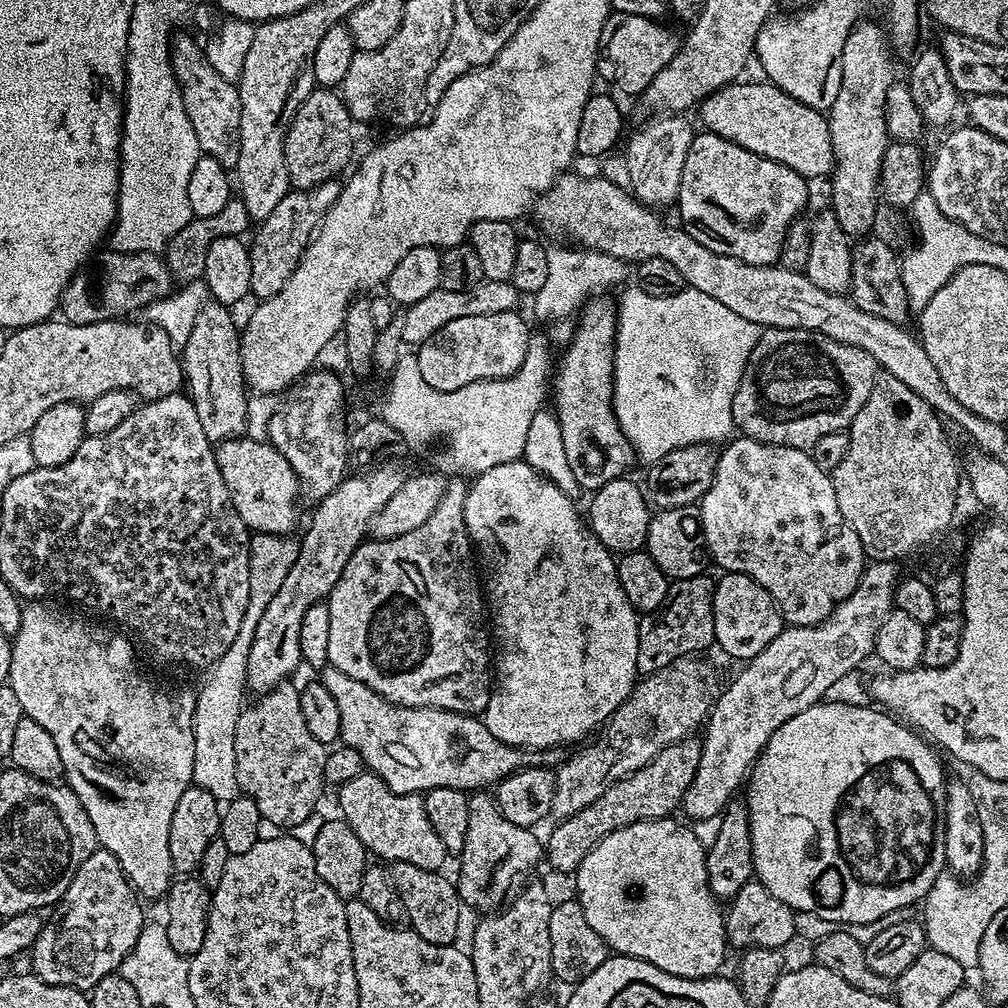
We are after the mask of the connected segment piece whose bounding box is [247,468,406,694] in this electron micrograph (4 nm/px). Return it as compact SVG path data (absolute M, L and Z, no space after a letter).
M372 468L361 476L349 475L331 492L325 500L319 501L312 512L312 521L299 539L300 553L297 561L290 566L285 582L270 601L266 614L258 623L250 647L247 687L263 694L278 688L289 679L296 667L301 667L298 633L302 630L302 618L310 606L327 601L334 590L346 562L369 535L372 519L379 514L382 506L398 494L404 485L405 473L396 468Z

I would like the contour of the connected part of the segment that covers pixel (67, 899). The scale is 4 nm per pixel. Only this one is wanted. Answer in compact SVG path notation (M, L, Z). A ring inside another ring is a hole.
M97 847L96 851L90 854L90 858L82 862L78 874L74 874L70 886L60 897L58 901L60 913L56 916L56 928L45 927L32 943L31 971L47 984L91 990L102 977L113 975L119 969L120 964L138 941L139 932L143 930L146 923L146 917L140 909L139 902L141 903L137 893L120 868L118 858L112 852L107 852L105 848Z

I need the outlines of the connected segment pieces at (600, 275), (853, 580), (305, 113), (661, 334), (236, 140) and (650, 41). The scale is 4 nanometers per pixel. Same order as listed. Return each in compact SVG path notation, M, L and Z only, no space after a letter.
M560 246L564 248L548 248L549 264L546 265L546 283L542 286L542 290L534 293L534 300L536 300L536 316L540 320L564 320L567 316L575 317L580 309L589 300L593 299L597 294L602 294L606 288L612 288L615 284L623 285L624 279L629 279L630 268L627 263L618 258L614 258L605 252L591 252L588 248L581 248L579 246Z
M747 438L739 439L733 439L731 442L723 445L723 448L725 447L724 452L722 448L722 451L716 457L713 484L698 501L698 509L700 508L698 519L700 532L702 537L704 536L704 544L708 547L708 552L712 555L713 562L720 567L720 570L746 574L750 578L754 578L754 582L758 582L758 586L766 589L770 594L770 598L775 602L776 607L779 608L780 615L784 617L789 625L810 626L811 624L821 624L827 616L832 615L833 610L843 600L850 598L850 594L854 594L854 590L858 586L858 582L862 578L866 567L866 557L862 542L858 538L858 534L854 534L854 530L848 525L846 518L842 518L842 510L838 510L838 498L832 485L831 475L818 470L818 462L814 462L812 455L805 449L791 448L781 444L763 444L757 440L749 440Z
M319 86L313 88L306 102L298 106L284 133L284 157L289 185L293 189L313 188L327 180L337 179L341 175L339 172L348 163L353 163L352 127L354 121L341 93Z
M628 287L623 289L625 292L621 294L620 300L618 299L616 304L616 357L614 358L612 407L616 409L616 417L620 423L620 429L623 430L624 437L626 437L628 443L632 445L633 453L639 459L641 456L646 462L645 465L651 466L658 463L662 458L666 458L666 454L670 454L679 448L694 446L695 444L716 446L721 442L727 441L733 435L731 432L734 432L732 423L734 394L738 390L738 382L742 378L746 362L750 358L754 346L758 346L760 341L762 335L760 325L754 322L746 322L746 318L741 318L739 314L734 314L734 310L730 310L730 306L722 306L722 302L718 302L718 298L710 298L710 294L702 294L702 290L685 287L684 291L678 294L667 296L666 298L658 298L657 296L646 294L641 288Z
M177 35L171 41L172 69L176 81L180 83L180 93L190 126L198 138L201 153L218 161L225 170L235 169L240 145L240 123L242 122L242 102L239 87L233 81L222 78L214 66L210 66L205 49L196 45L192 36Z
M613 11L604 24L600 50L598 53L598 72L617 88L617 93L639 97L650 86L652 79L671 62L678 47L678 36L659 19L650 16L631 16L625 12Z

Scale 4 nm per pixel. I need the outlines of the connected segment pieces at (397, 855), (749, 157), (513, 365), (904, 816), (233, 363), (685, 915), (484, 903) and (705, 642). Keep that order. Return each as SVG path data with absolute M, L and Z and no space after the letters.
M363 771L356 778L339 785L339 815L358 834L358 842L368 849L373 857L384 862L410 862L410 866L422 866L422 870L440 872L444 859L450 853L442 846L442 838L434 834L430 818L426 818L423 795L411 792L398 794L370 771Z
M707 130L693 135L678 197L684 231L714 254L726 254L746 264L769 267L780 258L788 228L808 200L809 181L786 165L742 150L734 142Z
M519 311L503 312L502 314L478 314L470 318L454 318L454 322L446 322L446 326L442 326L442 330L438 330L438 334L434 334L430 338L426 338L426 342L419 345L418 351L415 353L418 358L418 370L422 370L422 378L426 378L429 386L434 386L434 390L458 390L462 386L470 386L470 382L478 382L479 380L497 380L498 378L506 378L510 374L514 374L522 366L522 362L526 358L526 350L528 349L528 338L530 335L530 327L519 316Z
M821 702L810 706L810 710L802 710L802 714L794 714L794 718L782 722L782 726L774 730L774 734L760 751L760 757L752 766L746 781L752 871L755 879L764 884L766 890L774 894L774 898L786 902L786 906L796 912L813 912L818 914L818 918L826 918L837 926L842 923L874 924L891 911L899 908L911 909L912 904L919 905L930 886L934 886L936 879L945 871L944 846L938 842L938 837L942 832L946 775L944 776L944 768L936 757L937 749L919 731L913 730L895 715L875 707L863 708L860 704L828 703Z
M206 302L194 318L194 330L182 345L182 363L186 377L186 392L198 410L202 430L213 442L235 440L245 435L248 426L249 389L244 382L242 354L240 353L241 329L231 316L229 305Z
M661 818L659 820L643 820L634 822L630 826L622 826L606 838L599 840L582 858L582 862L574 873L576 879L575 899L582 906L582 914L586 914L586 922L590 922L590 927L598 933L598 938L606 942L609 949L617 956L629 956L638 958L642 962L650 962L650 966L658 966L658 970L666 970L666 974L674 974L678 978L690 978L691 980L703 980L705 976L715 976L721 971L724 964L724 951L729 951L728 935L724 933L725 909L721 901L710 890L708 885L708 875L706 874L706 844L699 840L690 829L687 823L679 824L676 818Z
M476 790L469 795L470 822L466 830L466 846L458 853L460 880L455 881L461 901L472 908L496 910L521 887L522 879L539 860L542 860L542 840L533 829L506 822L498 810L495 795Z
M701 574L694 578L682 578L669 583L666 598L658 610L639 617L638 666L641 677L651 676L659 668L680 659L681 656L700 654L703 648L712 648L716 642L714 634L714 590L713 577Z

